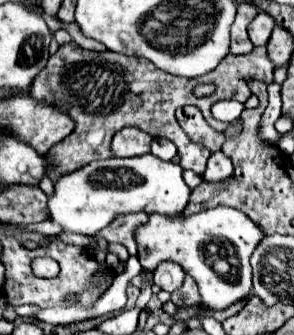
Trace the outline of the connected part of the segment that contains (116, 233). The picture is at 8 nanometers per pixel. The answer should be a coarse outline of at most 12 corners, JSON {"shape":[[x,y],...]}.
{"shape":[[145,212],[118,216],[98,232],[93,240],[104,238],[137,254],[133,230],[147,222]]}

